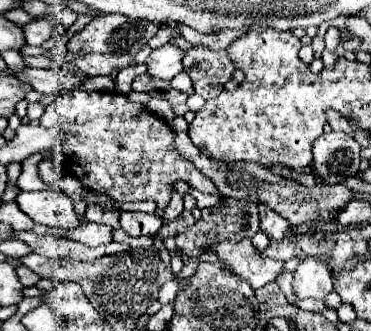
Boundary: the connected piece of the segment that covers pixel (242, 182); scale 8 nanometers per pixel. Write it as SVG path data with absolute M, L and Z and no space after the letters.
M179 132L177 134L175 146L183 154L183 158L193 162L207 178L213 180L213 184L217 186L219 194L235 198L235 200L253 202L253 204L265 204L271 210L275 210L277 214L281 214L283 218L287 218L293 226L313 224L313 222L329 222L355 196L355 192L351 188L347 188L345 184L335 184L335 186L327 186L327 184L303 186L303 184L295 182L293 178L285 178L285 176L275 174L275 172L267 170L265 166L257 166L257 164L243 164L243 162L239 162L239 164L231 164L231 166L215 166L215 162L207 162L207 158L201 158L199 150L193 146L193 142L191 142L187 132Z

